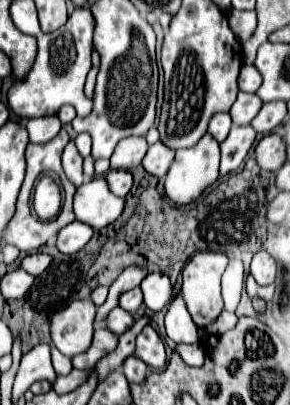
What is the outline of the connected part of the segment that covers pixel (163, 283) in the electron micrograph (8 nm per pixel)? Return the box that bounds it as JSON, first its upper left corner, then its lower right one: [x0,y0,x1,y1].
[141,273,173,311]

